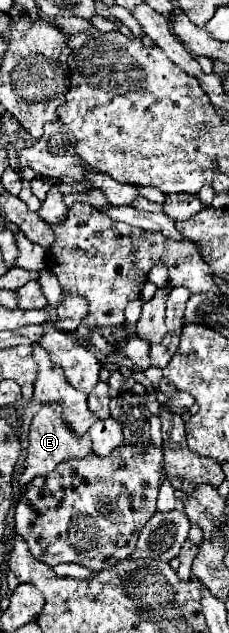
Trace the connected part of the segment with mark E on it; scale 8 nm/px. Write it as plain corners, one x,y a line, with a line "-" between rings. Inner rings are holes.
43,405
39,413
33,417
31,429
29,429
29,447
27,447
27,459
23,463
23,475
19,477
19,485
25,487
29,485
37,475
49,475
59,463
67,459
83,459
91,453
91,443
89,435
83,435
77,439
69,427
65,427
61,415
57,415
57,407
53,405

